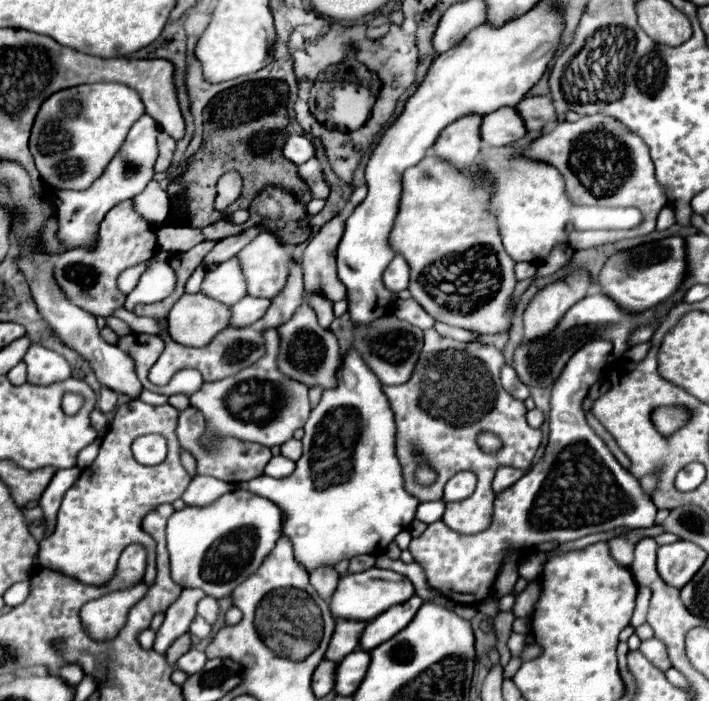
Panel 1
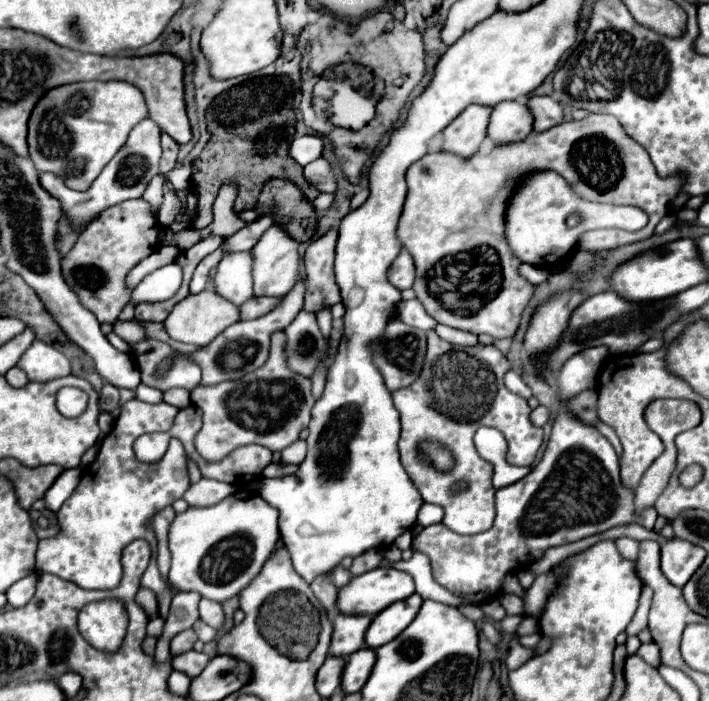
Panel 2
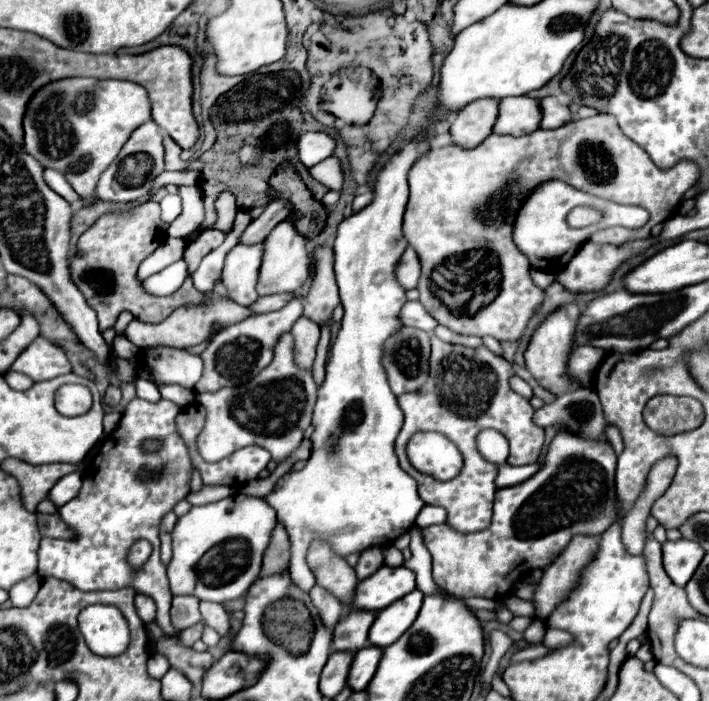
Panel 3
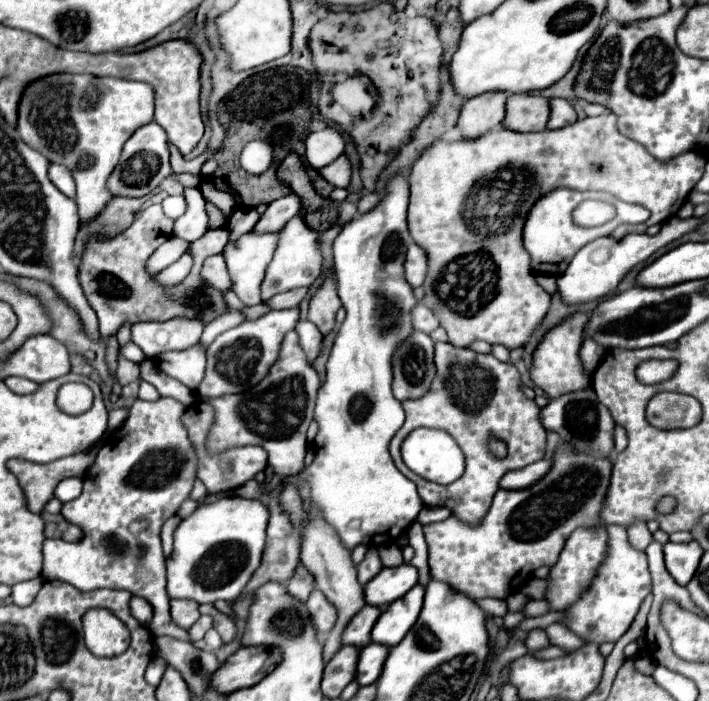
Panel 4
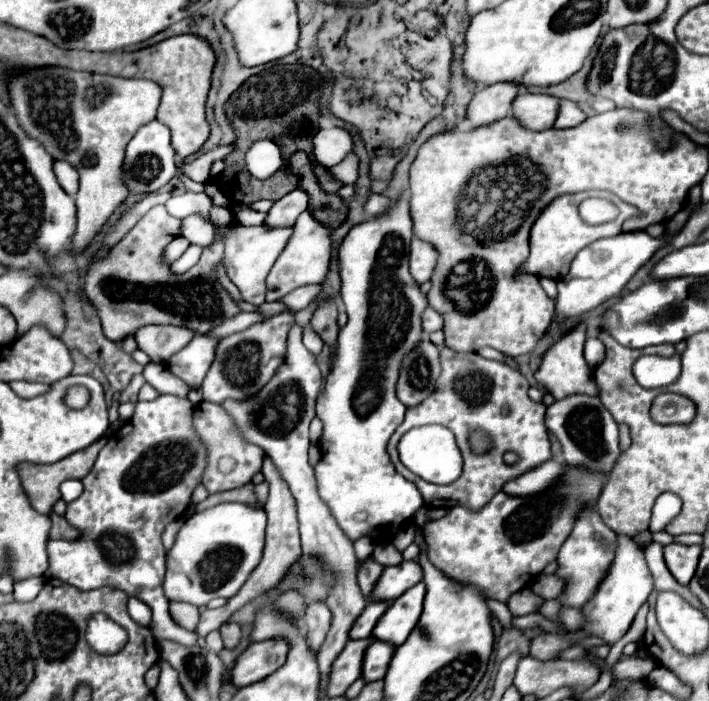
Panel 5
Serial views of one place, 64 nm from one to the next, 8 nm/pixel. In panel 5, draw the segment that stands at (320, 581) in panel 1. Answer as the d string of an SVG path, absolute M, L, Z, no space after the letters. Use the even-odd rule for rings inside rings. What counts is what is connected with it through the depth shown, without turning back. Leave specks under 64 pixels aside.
M314 602L312 606L308 606L304 616L304 634L306 634L308 648L312 648L314 652L320 650L330 628L330 620L332 614L324 602Z

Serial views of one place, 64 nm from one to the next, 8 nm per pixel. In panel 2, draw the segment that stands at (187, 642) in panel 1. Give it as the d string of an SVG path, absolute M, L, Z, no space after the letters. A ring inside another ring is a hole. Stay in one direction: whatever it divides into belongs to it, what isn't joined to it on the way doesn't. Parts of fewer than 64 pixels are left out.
M194 630L176 634L176 636L172 638L172 642L170 642L170 654L172 654L172 656L176 656L178 652L192 650L192 646L194 646L194 642L196 642L196 640L198 640L198 636L196 636L196 632L194 632Z

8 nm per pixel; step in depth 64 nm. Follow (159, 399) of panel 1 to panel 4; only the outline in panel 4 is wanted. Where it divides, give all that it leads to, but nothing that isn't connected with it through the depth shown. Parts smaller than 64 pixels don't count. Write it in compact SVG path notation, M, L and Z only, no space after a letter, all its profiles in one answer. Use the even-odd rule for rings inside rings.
M140 382L140 392L138 392L138 398L140 400L158 400L160 398L160 394L158 394L158 390L152 386L152 384L148 384L148 382Z

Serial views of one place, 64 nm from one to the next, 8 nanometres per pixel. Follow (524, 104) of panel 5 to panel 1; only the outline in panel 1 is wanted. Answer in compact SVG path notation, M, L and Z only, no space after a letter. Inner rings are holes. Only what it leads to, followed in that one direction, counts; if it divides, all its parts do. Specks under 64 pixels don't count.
M508 106L508 108L498 108L496 112L484 116L480 134L482 142L490 146L506 146L524 138L528 130L524 128L524 120L520 120L516 108Z

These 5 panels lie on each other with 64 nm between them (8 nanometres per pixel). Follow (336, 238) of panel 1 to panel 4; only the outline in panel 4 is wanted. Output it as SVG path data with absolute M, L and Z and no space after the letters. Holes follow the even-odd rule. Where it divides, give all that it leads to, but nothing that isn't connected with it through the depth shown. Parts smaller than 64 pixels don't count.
M326 276L326 282L322 284L322 288L316 292L316 296L312 296L310 310L308 310L308 320L312 320L318 326L322 336L328 336L334 330L334 324L336 324L334 318L340 306L342 302L336 294L334 276Z

